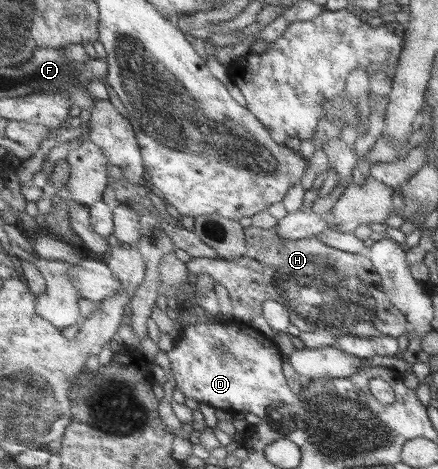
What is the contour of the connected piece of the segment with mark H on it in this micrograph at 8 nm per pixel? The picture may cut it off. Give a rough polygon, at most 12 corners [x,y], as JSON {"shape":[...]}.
{"shape":[[245,228],[242,258],[191,257],[250,325],[266,300],[300,332],[400,336],[367,254]]}

